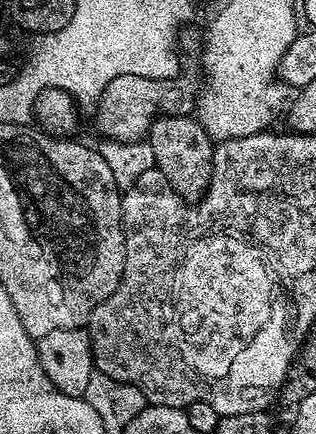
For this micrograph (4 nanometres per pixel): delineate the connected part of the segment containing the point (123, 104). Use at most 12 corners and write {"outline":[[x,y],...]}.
{"outline":[[121,74],[97,103],[102,136],[146,138],[181,91],[164,78]]}

